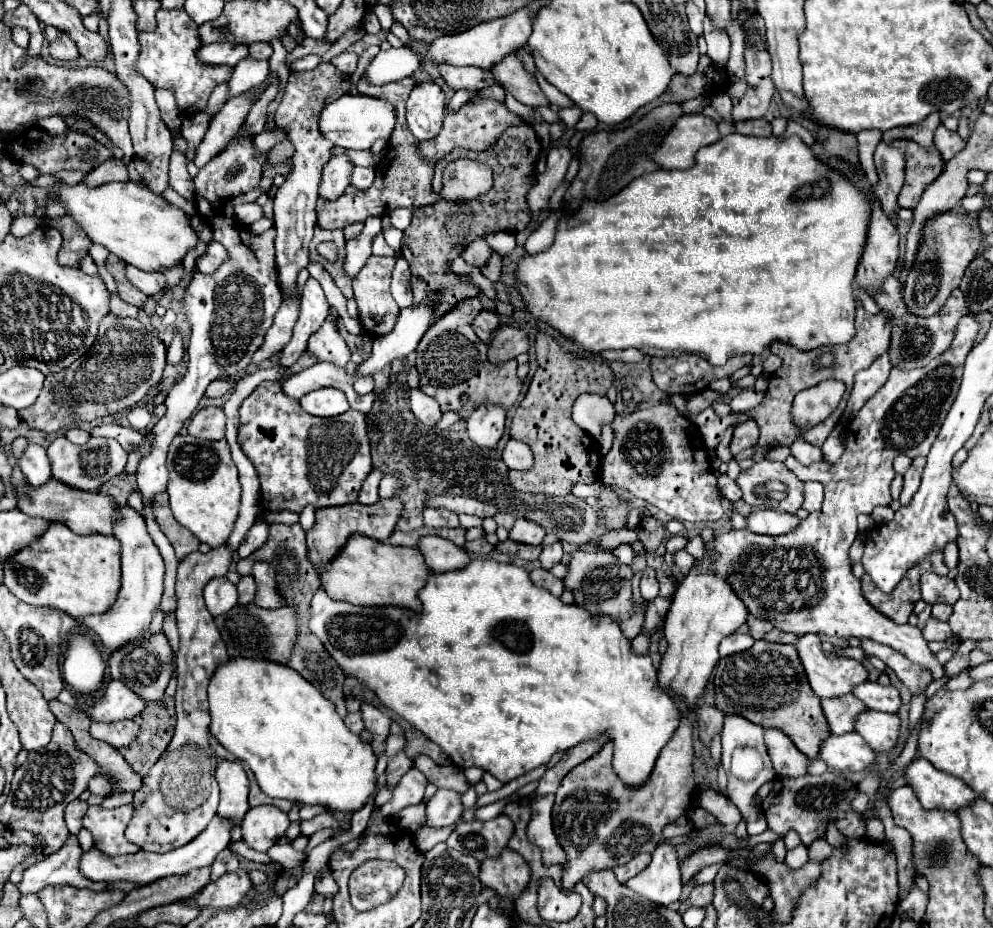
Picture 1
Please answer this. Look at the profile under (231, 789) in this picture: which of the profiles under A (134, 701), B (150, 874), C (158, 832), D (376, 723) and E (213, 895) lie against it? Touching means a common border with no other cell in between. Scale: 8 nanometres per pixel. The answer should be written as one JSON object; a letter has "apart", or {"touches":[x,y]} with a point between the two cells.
{"A":"apart","B":{"touches":[226,820]},"C":{"touches":[218,787]},"D":"apart","E":"apart"}

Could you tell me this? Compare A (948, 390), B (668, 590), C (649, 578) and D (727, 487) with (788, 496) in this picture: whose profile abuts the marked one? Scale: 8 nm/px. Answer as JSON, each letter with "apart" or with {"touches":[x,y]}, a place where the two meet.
{"A":{"touches":[793,471]},"B":"apart","C":"apart","D":{"touches":[739,487]}}

